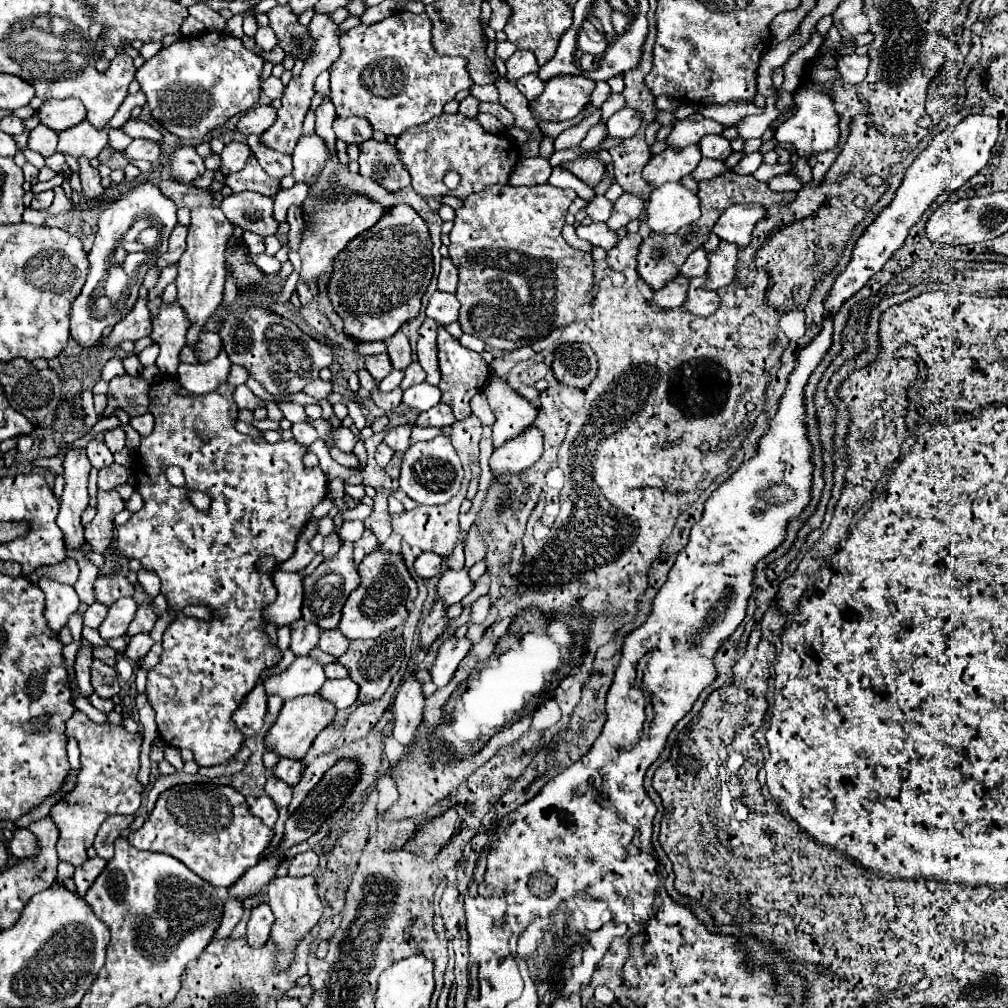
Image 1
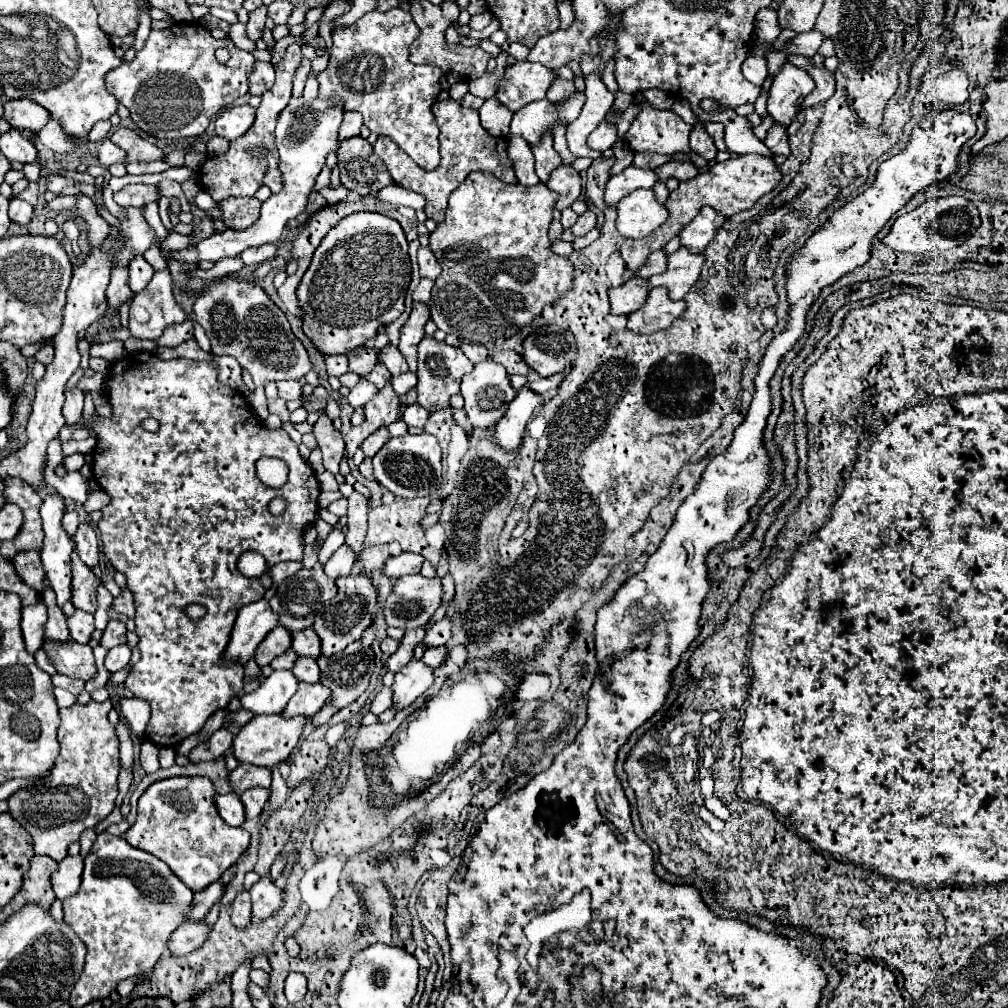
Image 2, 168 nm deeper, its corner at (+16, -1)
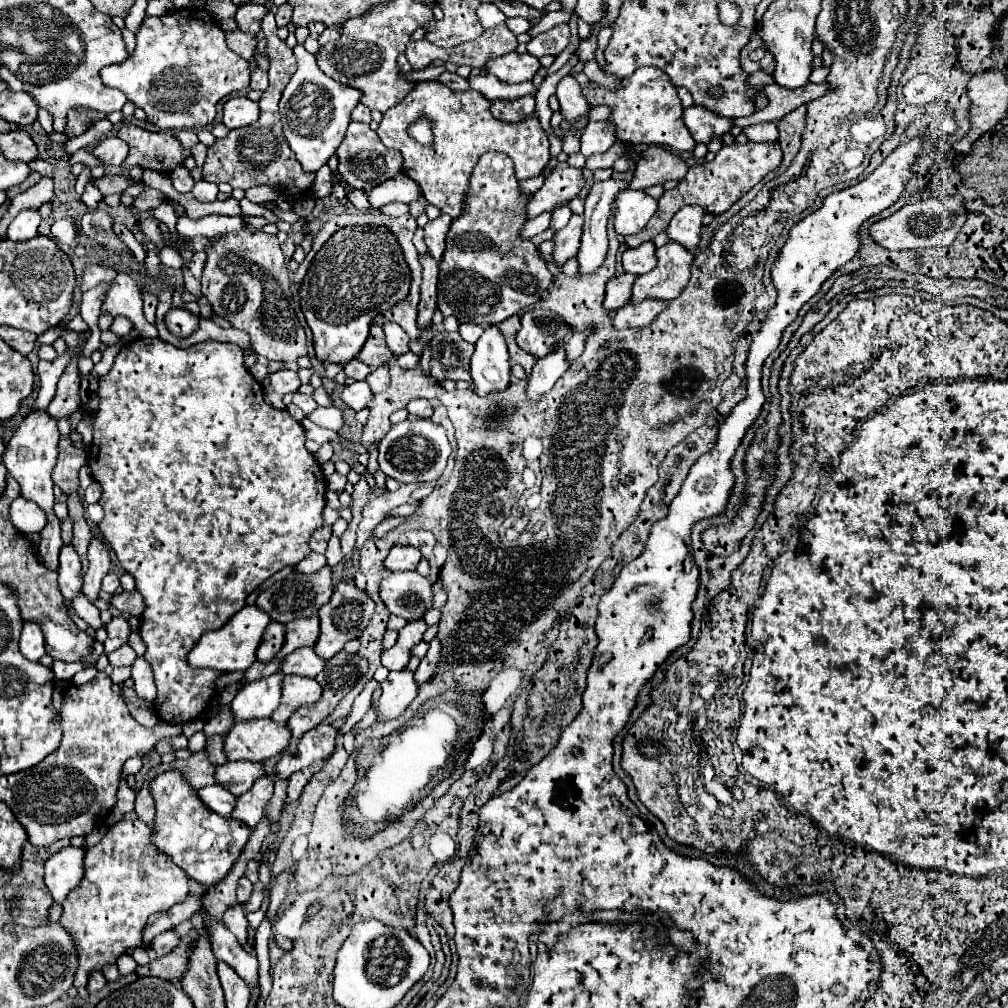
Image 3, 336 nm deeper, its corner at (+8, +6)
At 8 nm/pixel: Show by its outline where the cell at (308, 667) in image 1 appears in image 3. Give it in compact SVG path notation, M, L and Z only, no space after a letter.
M274 673L266 679L246 683L236 693L236 697L232 699L234 723L248 721L248 719L258 719L258 717L270 717L272 711L280 703L282 679L284 679L284 675Z

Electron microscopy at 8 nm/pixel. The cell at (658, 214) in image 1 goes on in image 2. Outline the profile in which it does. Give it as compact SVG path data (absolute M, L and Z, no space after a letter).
M654 190L630 192L616 208L616 228L624 238L644 238L668 220L668 208L656 200Z

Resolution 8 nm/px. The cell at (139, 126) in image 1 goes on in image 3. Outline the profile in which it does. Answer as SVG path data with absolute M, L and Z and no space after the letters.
M126 123L120 131L118 131L118 137L128 143L128 157L124 159L124 165L122 165L122 173L126 175L132 167L140 167L140 169L152 169L152 171L158 171L158 173L164 173L168 175L170 171L178 169L184 165L184 159L190 157L190 149L184 149L178 139L172 135L172 133L152 133L152 131L146 131L142 127L136 127L132 123Z

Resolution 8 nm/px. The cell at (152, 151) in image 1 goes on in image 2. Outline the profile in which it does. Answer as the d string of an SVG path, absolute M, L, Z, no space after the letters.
M104 140L102 142L102 146L98 150L98 162L102 166L112 166L112 164L124 162L124 160L126 160L126 156L124 156L124 150L122 148L114 146L110 140Z

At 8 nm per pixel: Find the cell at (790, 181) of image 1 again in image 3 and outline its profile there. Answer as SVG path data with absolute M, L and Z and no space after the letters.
M758 123L752 127L746 127L744 133L750 141L778 141L778 129L774 123Z

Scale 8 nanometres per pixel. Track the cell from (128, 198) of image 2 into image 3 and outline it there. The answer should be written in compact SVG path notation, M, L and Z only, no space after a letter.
M106 173L106 175L100 177L100 179L90 177L90 183L100 189L102 197L108 197L108 195L112 195L112 193L124 193L130 185L134 185L128 177L124 177L124 175L112 175L112 173Z

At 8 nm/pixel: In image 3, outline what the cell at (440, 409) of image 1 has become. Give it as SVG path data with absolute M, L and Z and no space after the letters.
M414 399L414 401L410 401L406 405L406 409L410 411L410 415L422 417L422 419L430 419L432 413L434 413L434 409L432 409L432 405L430 405L428 399Z

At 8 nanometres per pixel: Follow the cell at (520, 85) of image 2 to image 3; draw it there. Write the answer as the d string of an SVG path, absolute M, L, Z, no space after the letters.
M510 51L506 55L494 57L492 61L486 61L484 67L488 73L496 75L506 83L522 83L534 77L534 73L540 69L540 61L530 53Z

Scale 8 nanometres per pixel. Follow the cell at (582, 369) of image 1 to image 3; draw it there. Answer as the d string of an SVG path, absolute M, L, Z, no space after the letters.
M548 309L526 311L520 321L522 327L516 333L516 343L536 359L552 351L552 347L564 341L568 333L568 323Z

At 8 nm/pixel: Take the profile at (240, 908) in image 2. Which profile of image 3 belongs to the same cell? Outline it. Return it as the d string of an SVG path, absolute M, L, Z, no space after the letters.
M242 877L242 879L240 879L240 883L238 883L238 889L236 889L238 903L240 903L240 905L242 905L242 903L246 903L246 901L248 901L248 897L250 897L250 893L252 893L252 883L250 883L246 877Z

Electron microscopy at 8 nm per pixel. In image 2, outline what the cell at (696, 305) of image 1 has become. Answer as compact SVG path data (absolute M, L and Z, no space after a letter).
M652 288L646 304L630 314L628 328L640 334L650 334L668 328L684 312L684 300L672 300L666 288Z

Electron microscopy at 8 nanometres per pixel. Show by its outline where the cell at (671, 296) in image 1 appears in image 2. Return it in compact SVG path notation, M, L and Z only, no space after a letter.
M632 278L624 286L610 288L610 304L612 304L612 314L632 314L640 304L644 304L644 296L648 296L648 280L644 278Z

